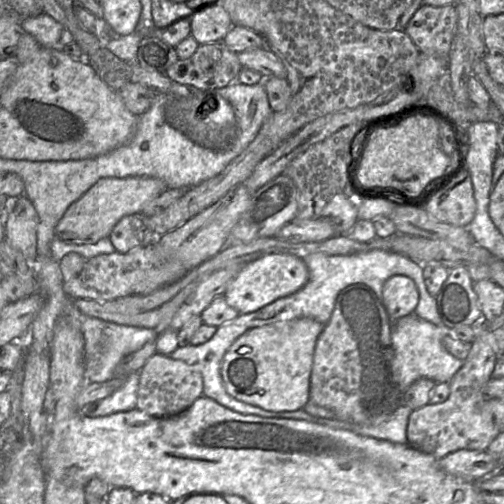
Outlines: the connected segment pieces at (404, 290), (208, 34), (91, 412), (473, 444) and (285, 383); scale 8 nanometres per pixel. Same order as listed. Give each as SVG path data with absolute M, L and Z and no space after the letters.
M394 275L383 284L382 304L391 321L413 314L418 299L414 281L405 275Z
M220 4L194 13L189 19L191 35L199 44L222 41L233 27L228 12Z
M140 371L125 377L124 384L110 396L89 405L81 413L90 417L104 417L136 408Z
M476 327L470 352L462 367L450 379L450 394L439 404L427 404L414 410L408 419L407 443L413 448L441 459L458 450L486 450L502 428L491 413L485 386L492 378L497 354L493 336L484 328Z
M297 318L256 327L242 334L225 353L221 375L235 399L274 412L302 409L309 401L314 350L324 324Z

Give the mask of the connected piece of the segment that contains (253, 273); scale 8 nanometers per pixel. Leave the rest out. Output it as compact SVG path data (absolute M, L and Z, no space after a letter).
M270 253L243 265L223 296L228 305L240 314L249 313L297 292L308 279L309 271L302 258L286 253Z

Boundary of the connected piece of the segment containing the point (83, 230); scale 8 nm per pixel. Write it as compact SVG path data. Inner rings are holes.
M134 176L127 178L105 177L99 179L79 199L73 202L55 227L55 238L68 244L93 244L111 234L114 226L127 215L141 213L144 206L160 195L167 187L158 178L149 176Z

